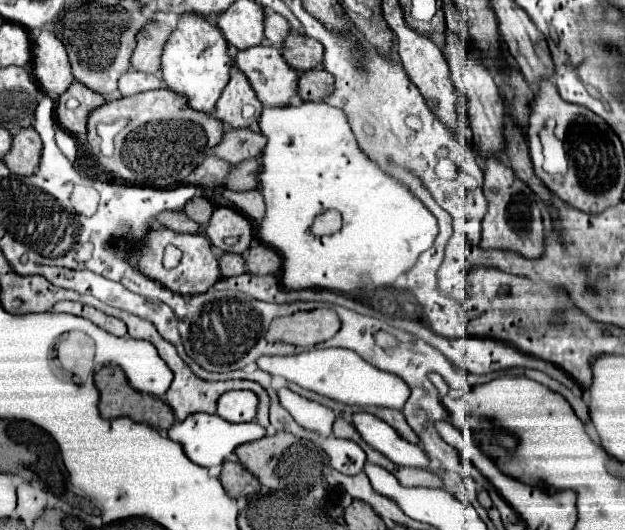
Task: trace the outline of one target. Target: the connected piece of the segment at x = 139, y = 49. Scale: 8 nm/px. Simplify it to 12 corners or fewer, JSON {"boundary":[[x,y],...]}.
{"boundary":[[146,23],[136,35],[132,67],[158,73],[172,27]]}

